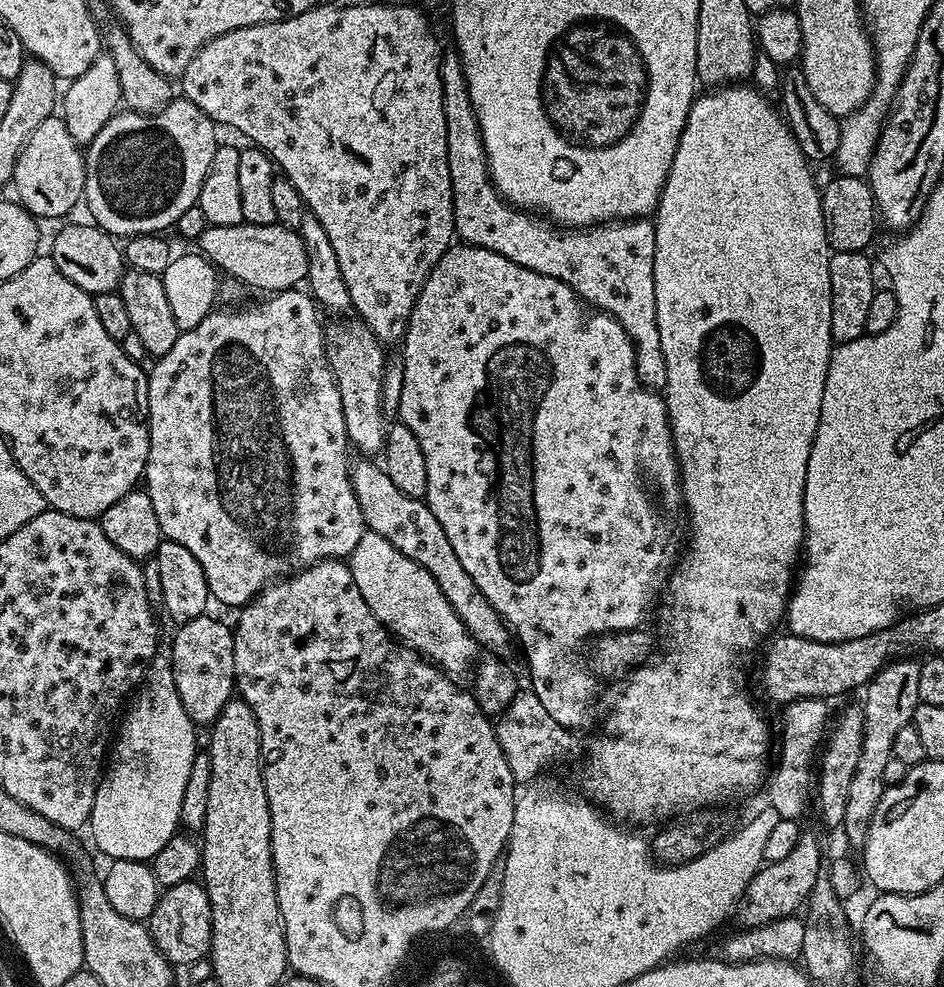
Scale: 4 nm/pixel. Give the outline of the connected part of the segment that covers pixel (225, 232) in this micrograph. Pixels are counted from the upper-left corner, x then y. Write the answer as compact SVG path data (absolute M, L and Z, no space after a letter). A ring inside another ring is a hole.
M239 224L238 226L209 226L198 241L198 248L202 255L215 265L221 273L241 280L248 288L257 288L260 294L285 292L291 288L303 285L308 278L306 264L306 246L295 228L287 228L281 224Z

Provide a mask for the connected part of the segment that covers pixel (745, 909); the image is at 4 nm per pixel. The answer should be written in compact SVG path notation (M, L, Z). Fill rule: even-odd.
M801 831L798 846L794 846L794 850L790 850L790 854L786 854L786 858L781 861L765 863L764 867L758 870L758 874L754 874L750 886L746 886L744 898L734 913L735 919L740 919L739 927L757 928L787 916L797 915L807 905L808 896L820 873L820 844L814 833Z

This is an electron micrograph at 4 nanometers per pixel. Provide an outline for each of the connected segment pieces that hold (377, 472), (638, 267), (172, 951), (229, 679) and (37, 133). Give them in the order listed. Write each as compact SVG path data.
M360 458L351 465L352 485L358 498L358 506L362 506L362 516L367 531L382 534L390 546L402 550L406 558L414 558L422 566L422 570L430 570L434 582L446 594L450 606L454 606L454 614L462 618L466 630L476 639L477 645L485 653L498 657L507 657L508 647L514 644L514 637L500 615L486 602L482 590L474 586L474 578L462 570L462 562L458 562L458 554L454 554L454 546L450 546L450 538L446 538L446 530L442 530L442 522L434 518L427 503L418 498L410 498L410 494L402 494L394 482L384 473L383 467L375 459Z
M445 55L440 61L440 73L442 74L442 106L446 110L446 146L448 147L448 161L450 162L450 182L452 183L452 213L454 214L454 222L456 223L455 235L459 237L465 244L473 244L479 248L486 250L494 250L494 254L502 254L502 258L510 258L510 262L518 262L518 266L526 266L526 270L534 270L538 274L546 274L558 278L562 282L566 282L566 286L570 286L575 290L577 296L585 305L591 306L597 312L604 312L607 316L613 318L620 323L620 328L626 330L626 334L631 338L632 345L636 351L636 369L638 370L638 378L649 390L662 390L666 386L666 357L662 354L662 334L658 334L658 310L654 302L654 246L656 245L656 225L651 219L637 218L634 220L614 220L610 224L598 224L590 228L573 228L565 230L563 227L557 226L549 222L543 215L533 214L528 210L521 210L515 204L509 204L507 200L501 196L500 191L492 185L492 175L488 173L488 159L484 153L484 143L480 137L480 127L476 121L476 111L472 108L470 102L470 94L468 93L468 83L464 77L464 67L460 61L459 55Z
M193 878L163 889L160 901L148 916L146 927L154 946L158 946L160 953L173 966L187 966L207 957L212 951L212 911L203 883Z
M205 614L179 625L175 631L170 655L174 666L174 682L178 686L182 706L186 706L186 714L190 714L193 724L211 725L220 716L222 706L226 706L226 702L234 696L236 675L233 629L215 620L212 614Z
M59 115L46 118L46 122L30 134L26 146L22 146L22 154L18 154L10 184L16 187L14 196L19 204L41 221L56 220L83 201L86 186L84 152L81 145L70 138L70 130L66 130L66 122Z

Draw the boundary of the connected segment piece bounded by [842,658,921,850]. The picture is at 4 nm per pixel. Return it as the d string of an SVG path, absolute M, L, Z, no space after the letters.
M901 658L886 665L863 689L864 701L864 737L862 755L858 758L858 770L854 770L854 779L850 782L850 798L847 799L846 814L842 832L848 835L856 850L863 849L868 837L868 827L874 810L882 798L886 787L884 775L888 772L888 763L893 763L894 738L898 730L911 724L914 710L921 704L918 698L918 678L921 661L916 658Z

